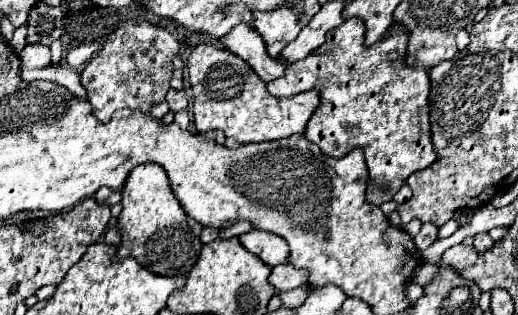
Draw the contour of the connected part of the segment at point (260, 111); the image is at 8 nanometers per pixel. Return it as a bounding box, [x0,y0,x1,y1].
[188,45,320,143]

